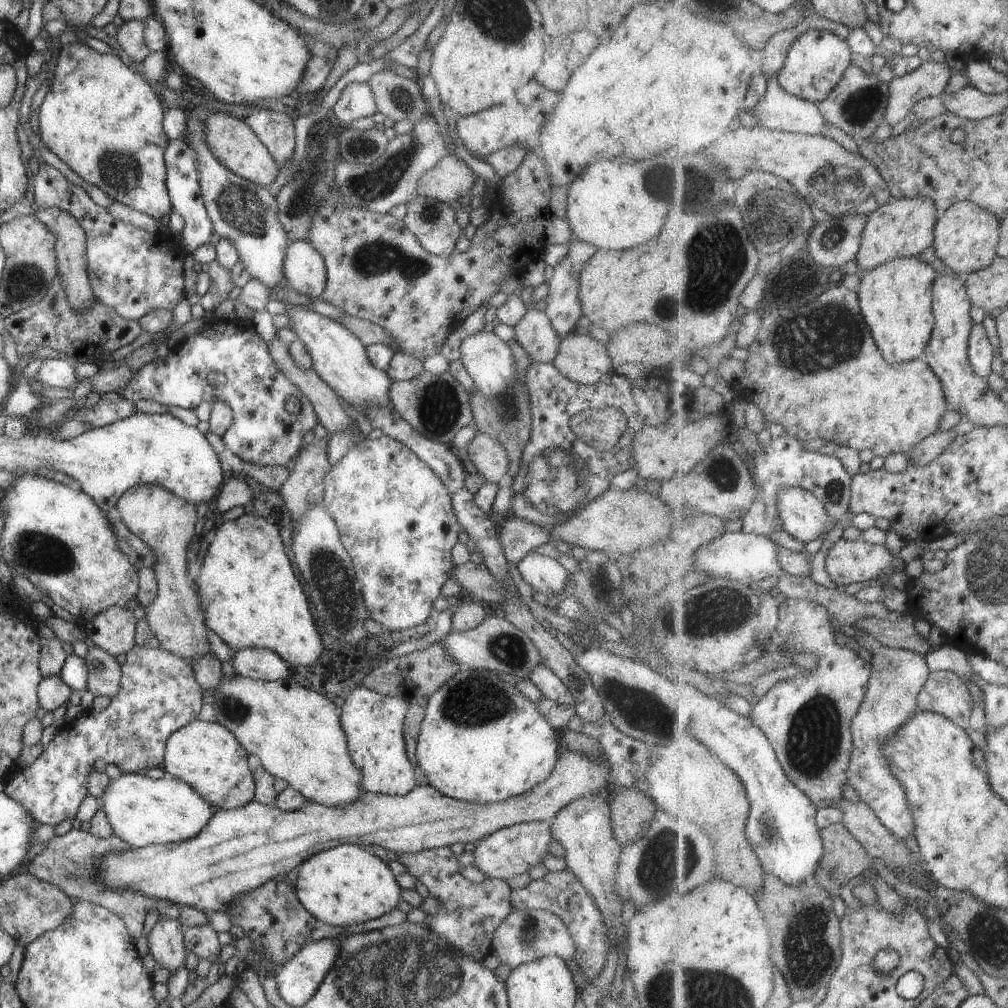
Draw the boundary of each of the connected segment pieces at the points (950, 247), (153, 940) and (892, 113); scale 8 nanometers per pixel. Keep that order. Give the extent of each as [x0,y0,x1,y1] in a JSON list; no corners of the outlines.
[[933,201,1001,277],[147,918,186,975],[885,59,951,127]]

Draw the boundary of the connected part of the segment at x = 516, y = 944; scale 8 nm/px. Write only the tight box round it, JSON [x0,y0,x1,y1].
[490,909,575,969]

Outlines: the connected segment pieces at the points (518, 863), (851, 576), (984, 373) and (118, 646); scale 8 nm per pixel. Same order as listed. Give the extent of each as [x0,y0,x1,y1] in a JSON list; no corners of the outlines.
[[472,819,552,882],[826,538,895,586],[969,324,993,380],[82,605,137,657]]

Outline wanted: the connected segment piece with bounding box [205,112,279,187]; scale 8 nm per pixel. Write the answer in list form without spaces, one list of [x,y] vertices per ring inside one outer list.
[[[217,112],[205,120],[205,142],[209,150],[213,152],[213,156],[221,160],[221,164],[225,164],[225,168],[229,168],[250,182],[266,187],[278,174],[279,166],[273,161],[267,148],[263,146],[251,128],[243,120],[238,120],[228,113]]]

